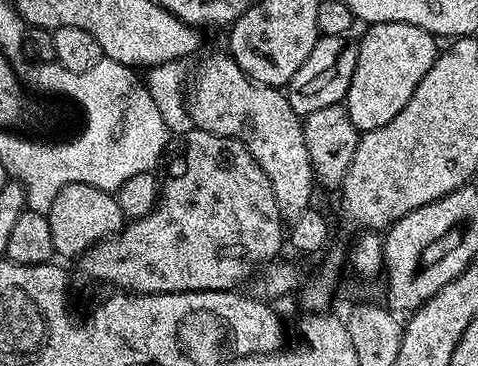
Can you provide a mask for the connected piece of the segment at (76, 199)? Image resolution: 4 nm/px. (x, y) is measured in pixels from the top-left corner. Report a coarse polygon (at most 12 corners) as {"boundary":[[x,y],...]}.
{"boundary":[[62,187],[46,216],[56,253],[79,258],[126,224],[115,196]]}

